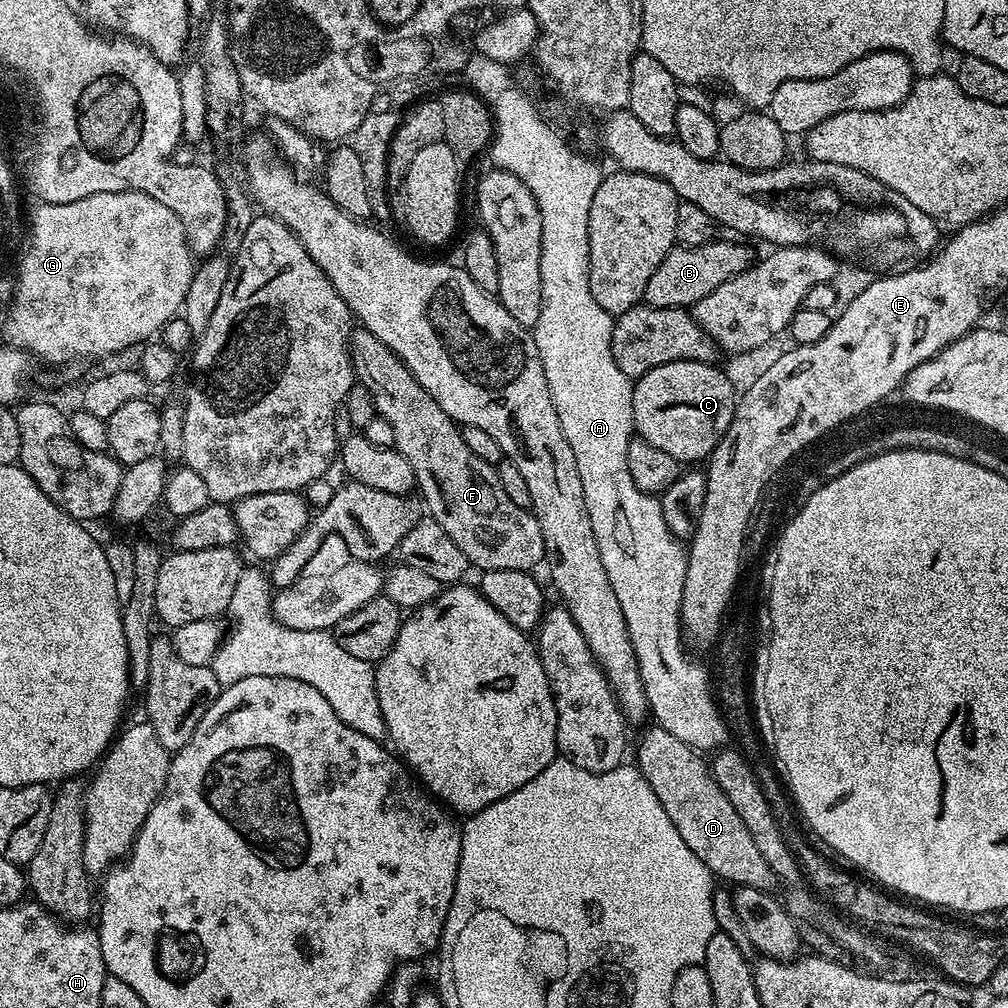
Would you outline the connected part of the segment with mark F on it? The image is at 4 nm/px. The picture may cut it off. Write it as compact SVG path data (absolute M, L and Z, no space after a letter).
M357 327L350 336L350 351L352 353L352 371L355 379L359 383L368 387L370 394L374 400L376 414L379 419L390 422L390 426L394 428L394 447L396 451L402 454L402 458L406 458L406 462L410 462L410 470L414 470L414 478L416 479L416 488L418 492L424 495L422 499L423 507L426 509L427 515L438 522L438 526L442 526L442 530L446 530L446 534L450 534L450 538L454 538L454 542L458 546L458 550L462 550L462 554L466 554L469 565L473 569L483 570L485 572L494 570L514 570L531 573L536 563L544 560L544 543L542 542L542 530L538 526L535 516L531 511L522 506L514 506L514 502L510 502L506 490L502 490L502 482L498 478L496 468L491 464L482 462L482 458L478 458L478 454L474 454L474 450L470 450L470 446L466 446L464 434L461 425L450 418L450 414L446 414L446 410L442 410L442 406L438 406L438 402L434 402L434 398L430 398L430 394L426 394L426 390L422 390L422 386L414 378L414 374L410 374L410 370L400 361L399 358L378 338L374 338L374 334L370 334L363 328Z

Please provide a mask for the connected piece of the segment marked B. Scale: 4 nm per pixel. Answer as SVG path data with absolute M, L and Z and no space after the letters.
M723 238L693 248L673 246L666 254L666 258L662 258L662 266L658 266L650 282L646 282L643 303L655 308L691 309L693 304L706 298L710 290L745 272L753 260L754 255L752 256L751 250L746 245L735 244L734 241L723 240Z

